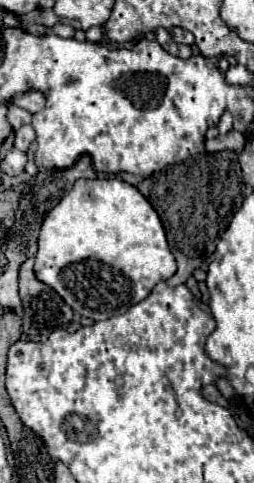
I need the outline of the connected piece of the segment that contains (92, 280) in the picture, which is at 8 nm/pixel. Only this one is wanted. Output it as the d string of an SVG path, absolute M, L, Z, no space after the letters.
M116 178L78 180L72 190L48 212L38 236L34 264L36 278L56 290L70 308L90 320L108 320L142 302L150 290L176 272L174 256L156 210L130 184Z

